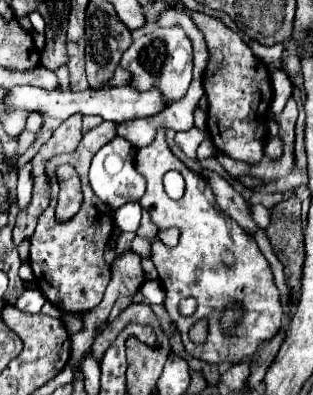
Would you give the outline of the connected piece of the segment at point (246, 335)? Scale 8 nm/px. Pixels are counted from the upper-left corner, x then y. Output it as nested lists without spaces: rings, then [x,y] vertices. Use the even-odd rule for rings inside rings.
[[[162,128],[156,132],[156,138],[148,146],[136,150],[136,170],[148,182],[140,206],[150,212],[154,224],[160,230],[166,230],[170,226],[176,226],[180,230],[180,242],[176,248],[169,248],[156,238],[151,251],[152,262],[160,276],[160,284],[166,292],[164,306],[182,336],[186,352],[210,364],[236,364],[244,358],[254,356],[260,342],[270,340],[278,334],[282,320],[280,292],[274,284],[270,264],[262,256],[254,238],[248,236],[248,232],[244,232],[236,220],[232,220],[220,210],[214,192],[208,186],[208,180],[188,170],[184,162],[180,162],[172,154]],[[168,170],[178,170],[186,180],[186,192],[180,200],[170,200],[164,192],[162,176]],[[190,296],[198,300],[198,310],[192,316],[184,318],[178,314],[178,302]],[[230,304],[240,304],[244,308],[244,314],[238,320],[234,332],[224,334],[222,312]],[[200,318],[206,318],[210,322],[210,334],[206,344],[196,346],[190,342],[188,330]]]

